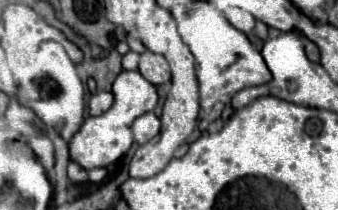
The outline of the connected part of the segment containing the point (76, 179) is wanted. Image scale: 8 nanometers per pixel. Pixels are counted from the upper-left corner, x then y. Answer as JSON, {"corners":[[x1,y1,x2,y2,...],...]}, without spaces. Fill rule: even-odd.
{"corners":[[70,162,68,164,68,178,72,184,84,184,84,182,88,182,88,172,82,166,78,166,76,162]]}

